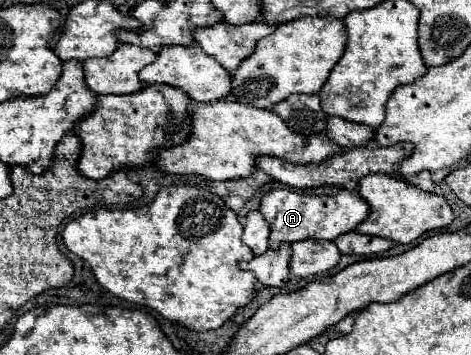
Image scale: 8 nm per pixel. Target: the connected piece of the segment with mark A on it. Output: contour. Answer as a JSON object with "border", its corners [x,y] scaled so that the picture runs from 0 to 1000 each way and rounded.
{"border":[[[575,535],[554,558],[550,597],[563,608],[575,642],[571,699],[588,704],[597,682],[631,682],[652,670],[673,676],[711,676],[715,665],[745,654],[762,625],[771,625],[783,603],[779,569],[745,535],[720,535],[715,546],[639,546],[622,535]]]}

